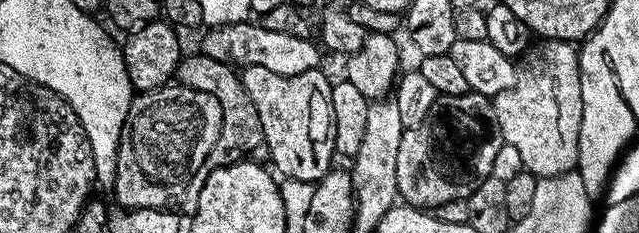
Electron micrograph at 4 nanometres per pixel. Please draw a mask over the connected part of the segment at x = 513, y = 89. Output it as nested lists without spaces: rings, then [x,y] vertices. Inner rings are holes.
[[[565,39],[531,42],[517,60],[514,84],[499,95],[493,96],[494,122],[501,142],[514,146],[520,153],[523,168],[531,171],[536,177],[562,175],[578,166],[578,134],[582,120],[578,52],[579,48]]]

